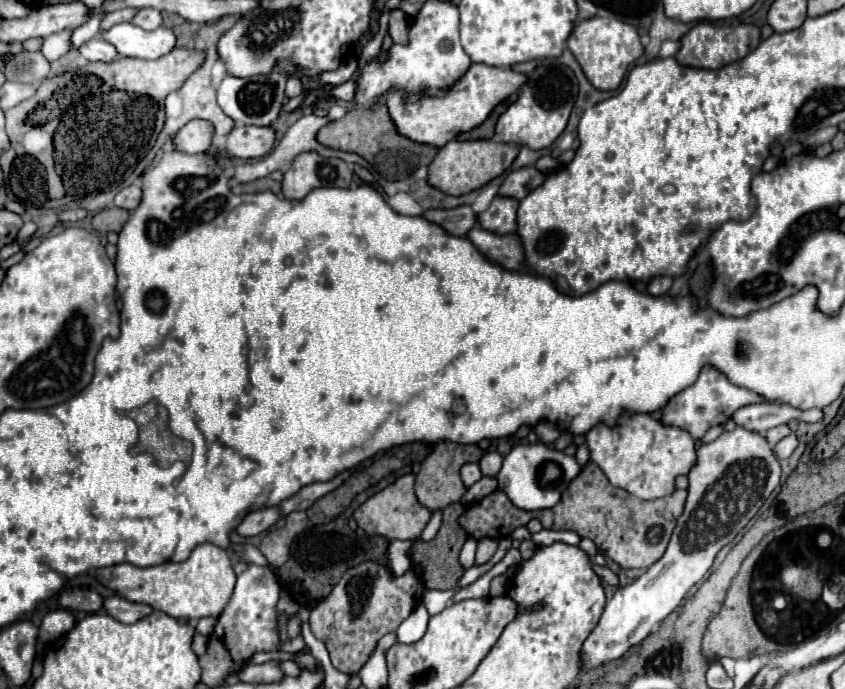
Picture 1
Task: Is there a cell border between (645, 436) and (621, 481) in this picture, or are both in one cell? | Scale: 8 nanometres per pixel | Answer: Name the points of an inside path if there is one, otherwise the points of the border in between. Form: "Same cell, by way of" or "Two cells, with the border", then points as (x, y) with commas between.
Same cell, by way of (627, 455)

